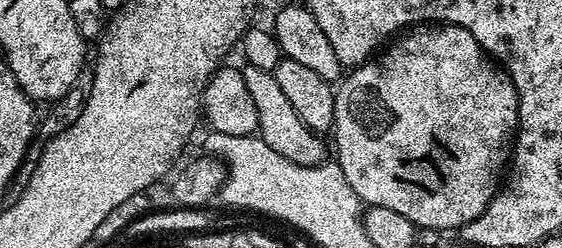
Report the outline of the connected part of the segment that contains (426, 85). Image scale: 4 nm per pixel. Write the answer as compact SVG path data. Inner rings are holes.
M423 23L403 32L397 40L387 44L384 51L379 52L377 57L351 68L350 77L349 73L343 76L337 86L334 95L334 127L332 130L332 136L334 136L332 149L333 152L334 149L338 152L336 164L344 171L344 179L348 179L352 191L356 191L356 195L367 206L389 207L391 211L404 215L404 219L408 219L422 231L426 229L461 230L463 225L472 223L472 219L479 217L489 207L490 200L500 188L504 170L512 156L512 146L518 127L518 96L514 81L505 69L496 64L495 58L491 57L480 43L476 43L473 35L459 25Z

